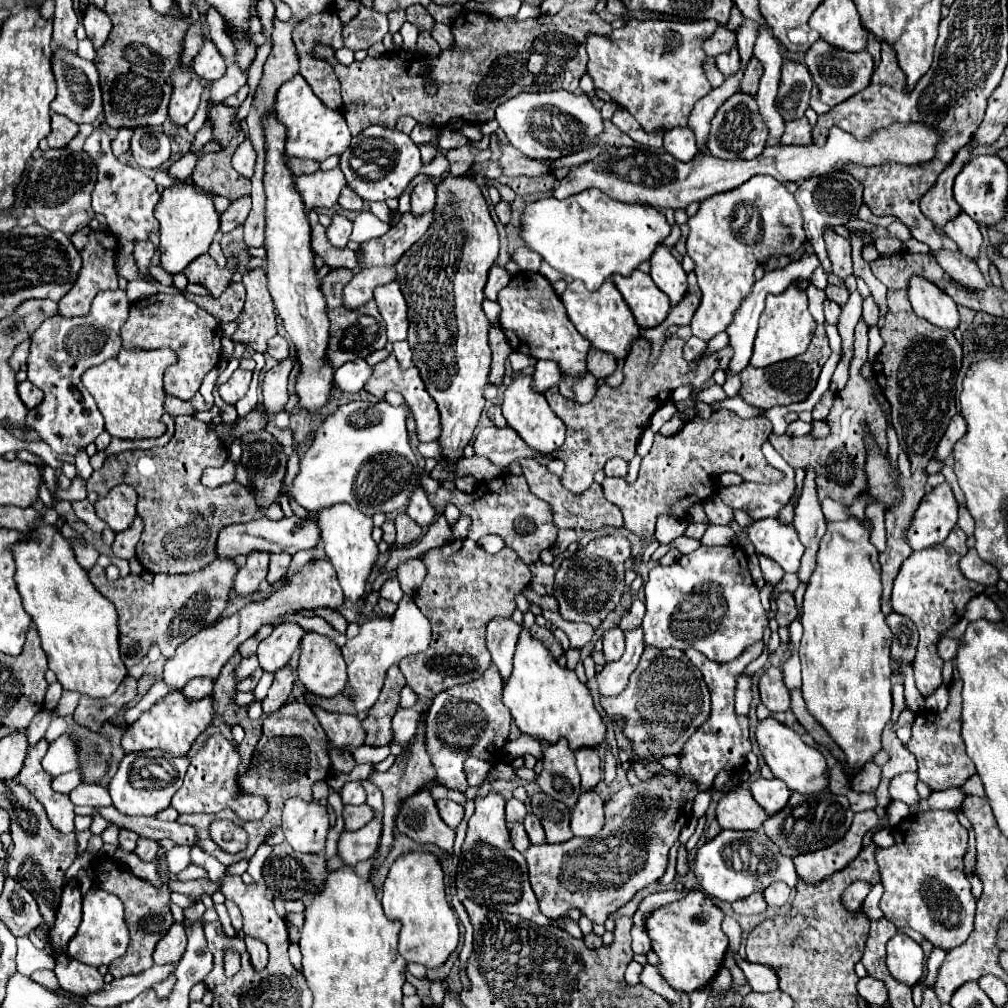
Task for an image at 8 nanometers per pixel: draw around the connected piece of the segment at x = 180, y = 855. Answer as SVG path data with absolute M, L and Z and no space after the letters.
M175 845L171 851L167 851L167 863L169 863L169 871L173 875L181 873L185 867L191 865L191 855L189 855L189 845Z

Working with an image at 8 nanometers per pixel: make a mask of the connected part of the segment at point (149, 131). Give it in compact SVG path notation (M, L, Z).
M135 127L131 137L131 153L139 167L159 169L171 155L169 137L155 127Z

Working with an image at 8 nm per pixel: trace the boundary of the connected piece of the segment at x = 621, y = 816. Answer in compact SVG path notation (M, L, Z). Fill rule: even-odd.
M763 641L747 647L739 659L729 663L717 663L707 659L695 649L687 649L685 655L701 669L703 679L711 693L711 713L707 723L691 735L679 753L679 771L653 775L639 785L629 785L617 791L605 803L605 827L591 839L569 839L567 843L543 843L533 845L525 853L529 865L529 881L539 899L543 915L555 919L569 907L579 907L581 913L593 923L605 923L611 913L629 903L633 895L647 885L659 881L669 865L669 849L679 839L679 831L691 819L689 805L701 789L709 789L713 779L721 771L737 775L745 767L745 757L751 751L749 717L737 715L733 709L735 683L745 667L757 659L763 651ZM663 787L665 791L659 791ZM665 797L665 801L663 801Z

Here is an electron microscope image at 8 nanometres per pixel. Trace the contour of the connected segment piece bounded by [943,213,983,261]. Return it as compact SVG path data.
M961 213L959 217L955 217L953 221L949 221L943 231L957 243L959 251L977 261L979 257L979 249L981 249L981 243L983 243L983 235L979 231L979 225L967 215L967 213Z

